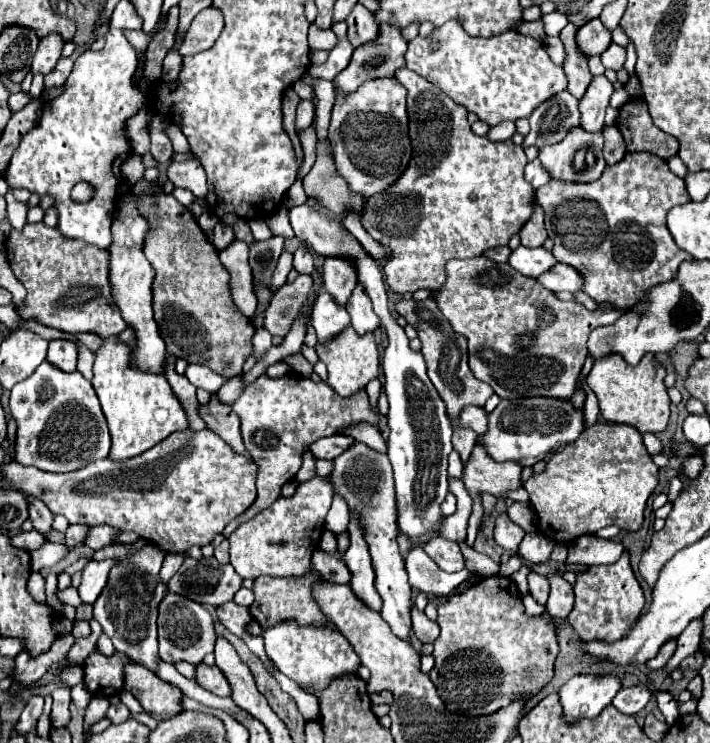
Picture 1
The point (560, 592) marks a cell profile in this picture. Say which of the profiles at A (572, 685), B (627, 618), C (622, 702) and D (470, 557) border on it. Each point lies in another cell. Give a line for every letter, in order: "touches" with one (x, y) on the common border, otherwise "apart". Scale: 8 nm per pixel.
A: apart
B: touches (573, 603)
C: apart
D: apart

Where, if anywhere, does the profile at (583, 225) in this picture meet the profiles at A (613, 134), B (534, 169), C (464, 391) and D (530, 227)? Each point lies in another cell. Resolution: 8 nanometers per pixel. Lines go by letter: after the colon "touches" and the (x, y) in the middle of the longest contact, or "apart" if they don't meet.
A: touches (619, 160)
B: touches (543, 184)
C: apart
D: touches (543, 218)

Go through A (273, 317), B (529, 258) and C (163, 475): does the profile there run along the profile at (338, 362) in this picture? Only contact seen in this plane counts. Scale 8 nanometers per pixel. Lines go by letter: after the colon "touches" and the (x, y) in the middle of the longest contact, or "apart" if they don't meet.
A: apart
B: apart
C: apart

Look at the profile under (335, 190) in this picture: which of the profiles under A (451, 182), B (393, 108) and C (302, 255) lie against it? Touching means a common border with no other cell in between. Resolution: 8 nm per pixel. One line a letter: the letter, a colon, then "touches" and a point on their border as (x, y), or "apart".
A: touches (363, 205)
B: touches (340, 175)
C: apart

